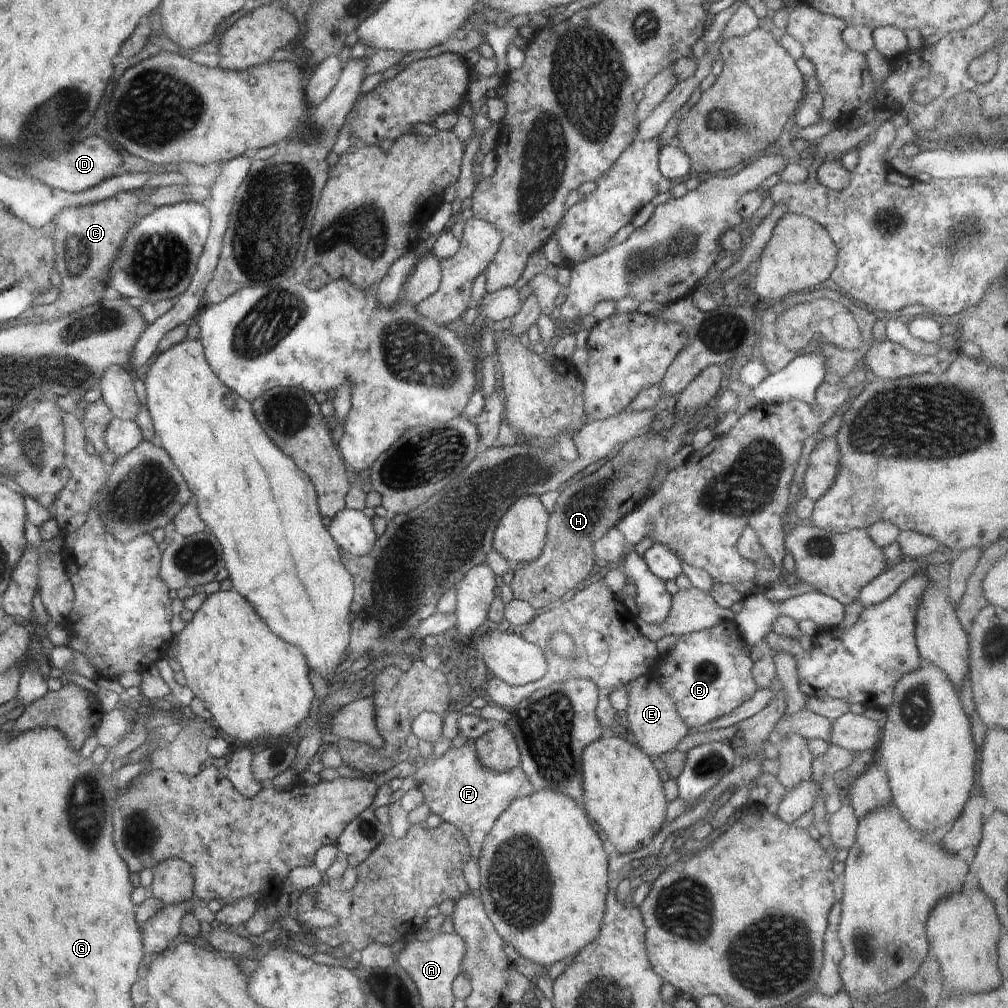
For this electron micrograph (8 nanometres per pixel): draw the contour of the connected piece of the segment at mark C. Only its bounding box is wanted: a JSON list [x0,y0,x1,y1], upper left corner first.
[34,191,140,321]

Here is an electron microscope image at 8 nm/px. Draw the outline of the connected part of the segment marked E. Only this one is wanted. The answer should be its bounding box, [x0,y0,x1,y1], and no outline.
[624,675,691,758]

